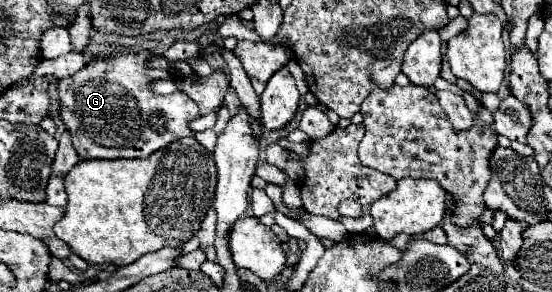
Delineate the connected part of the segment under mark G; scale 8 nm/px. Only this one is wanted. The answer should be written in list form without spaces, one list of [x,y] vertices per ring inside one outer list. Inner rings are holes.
[[[151,50],[141,52],[113,52],[109,56],[91,56],[89,64],[83,66],[69,78],[57,82],[59,96],[59,116],[65,128],[73,132],[73,146],[83,160],[89,158],[147,158],[149,154],[169,146],[171,142],[195,136],[189,128],[191,120],[199,118],[197,104],[185,96],[185,92],[173,92],[171,96],[155,96],[149,92],[149,78],[175,78],[169,70],[155,70],[149,66],[149,60],[157,54]]]

